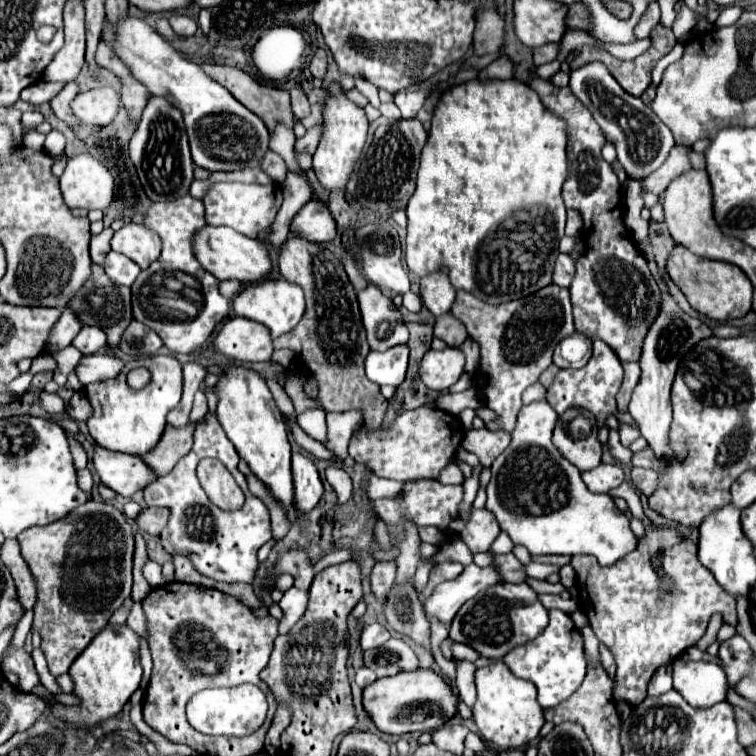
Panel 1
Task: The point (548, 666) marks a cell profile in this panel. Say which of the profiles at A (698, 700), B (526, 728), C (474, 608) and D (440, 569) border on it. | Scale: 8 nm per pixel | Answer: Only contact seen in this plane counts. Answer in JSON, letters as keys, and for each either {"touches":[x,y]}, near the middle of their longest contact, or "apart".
{"A":"apart","B":{"touches":[524,679]},"C":{"touches":[532,639]},"D":"apart"}

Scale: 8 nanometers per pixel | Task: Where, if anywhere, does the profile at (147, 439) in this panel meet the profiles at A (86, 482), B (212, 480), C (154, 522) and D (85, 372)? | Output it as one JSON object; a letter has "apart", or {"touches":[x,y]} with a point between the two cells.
{"A":"apart","B":"apart","C":"apart","D":{"touches":[106,379]}}

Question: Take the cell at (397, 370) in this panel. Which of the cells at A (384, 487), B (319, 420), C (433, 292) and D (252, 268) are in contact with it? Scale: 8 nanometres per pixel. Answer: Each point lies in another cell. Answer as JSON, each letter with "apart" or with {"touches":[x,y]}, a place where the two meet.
{"A":"apart","B":"apart","C":"apart","D":"apart"}

